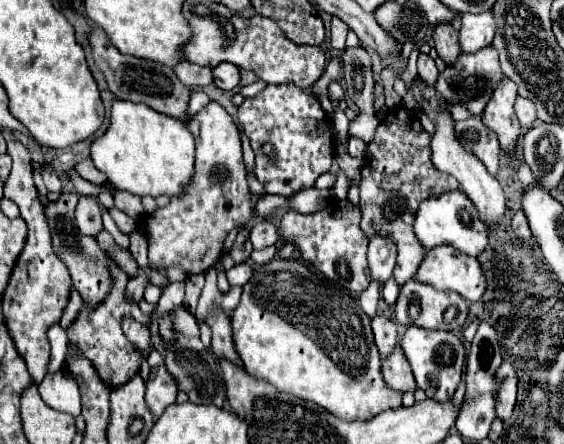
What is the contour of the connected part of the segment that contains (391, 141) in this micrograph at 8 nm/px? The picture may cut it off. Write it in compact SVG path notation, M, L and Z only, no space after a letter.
M397 105L395 109L389 109L385 117L387 119L383 119L377 127L373 143L367 145L361 169L361 229L367 237L371 237L373 233L387 233L395 239L397 265L393 275L397 283L403 285L417 273L421 261L425 259L425 247L413 233L413 221L419 203L431 195L459 189L459 183L451 175L445 175L433 167L429 159L431 135L423 129L419 117L413 111L409 111L405 105Z

